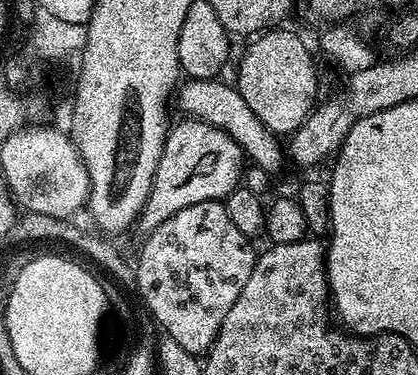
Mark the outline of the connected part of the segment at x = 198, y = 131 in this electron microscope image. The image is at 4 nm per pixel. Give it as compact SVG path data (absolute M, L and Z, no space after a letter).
M185 118L178 126L177 123L170 125L165 136L159 168L155 168L155 180L141 210L139 226L145 232L159 228L163 220L191 204L225 199L242 182L243 155L239 144L225 130L200 122L198 118Z

